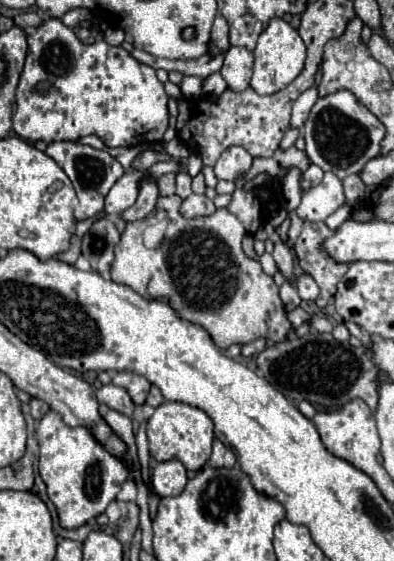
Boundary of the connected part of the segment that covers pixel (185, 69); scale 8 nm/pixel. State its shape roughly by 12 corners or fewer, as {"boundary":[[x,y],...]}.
{"boundary":[[141,49],[131,55],[155,69],[209,77],[223,65],[223,55],[199,59],[155,59]]}

